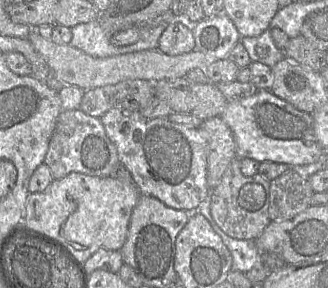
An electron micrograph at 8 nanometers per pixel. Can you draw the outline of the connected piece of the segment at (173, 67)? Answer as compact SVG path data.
M32 29L28 39L64 85L75 85L84 91L116 84L124 80L143 79L157 82L163 79L186 77L189 71L195 68L206 68L218 60L211 55L206 55L195 49L189 53L179 55L166 55L159 51L159 49L156 49L113 57L96 58L70 44L56 44L50 39L45 39L36 29Z

